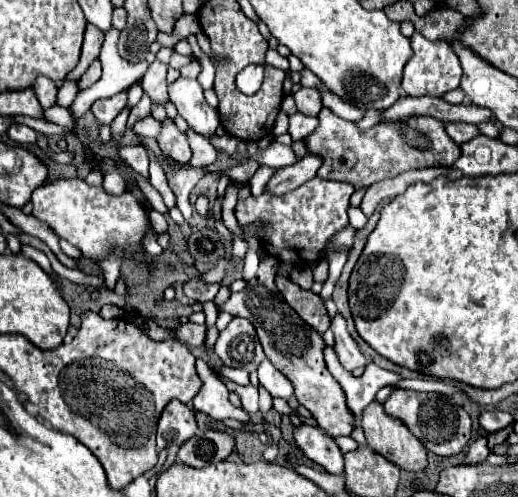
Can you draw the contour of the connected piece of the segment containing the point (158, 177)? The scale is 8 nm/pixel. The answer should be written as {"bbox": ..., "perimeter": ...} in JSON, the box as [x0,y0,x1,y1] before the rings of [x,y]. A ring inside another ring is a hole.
{"bbox":[150,155,176,207],"perimeter":[[[150,155],[150,183],[152,183],[152,187],[162,195],[166,207],[174,207],[174,205],[176,205],[176,195],[172,193],[168,181],[166,181],[164,171],[162,171],[160,165],[154,161],[152,155]]]}

